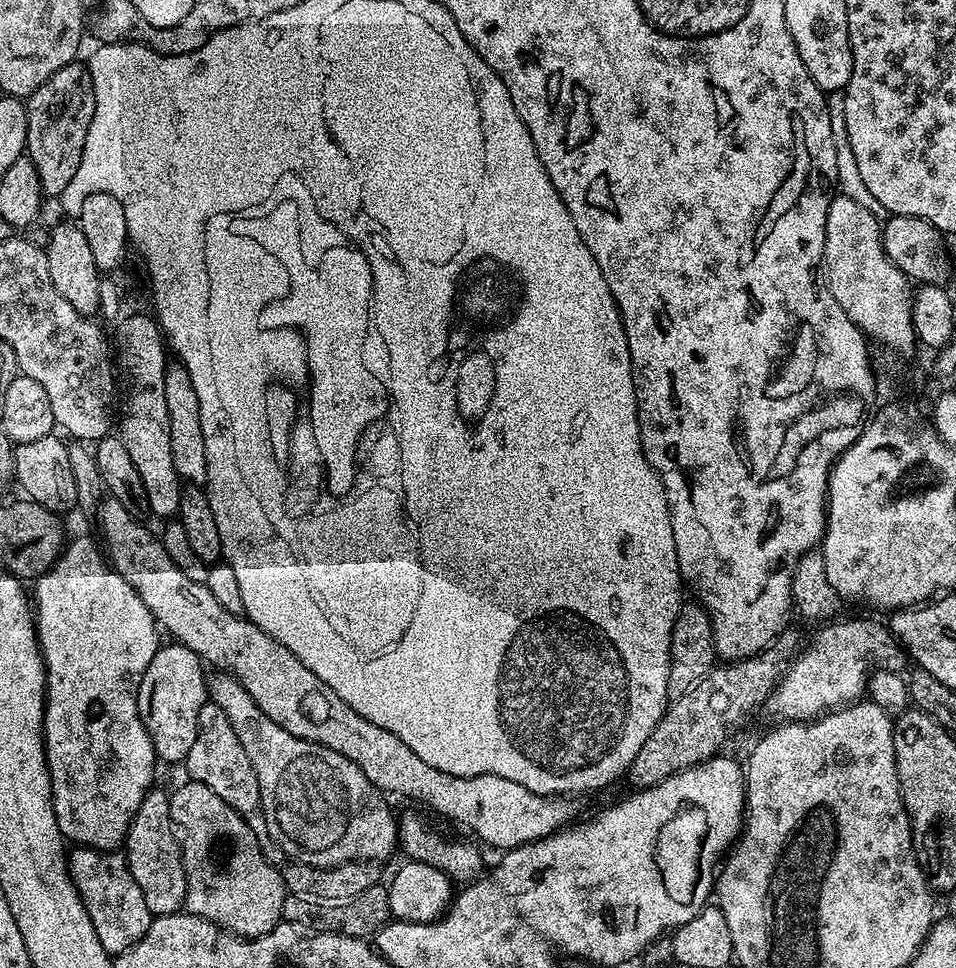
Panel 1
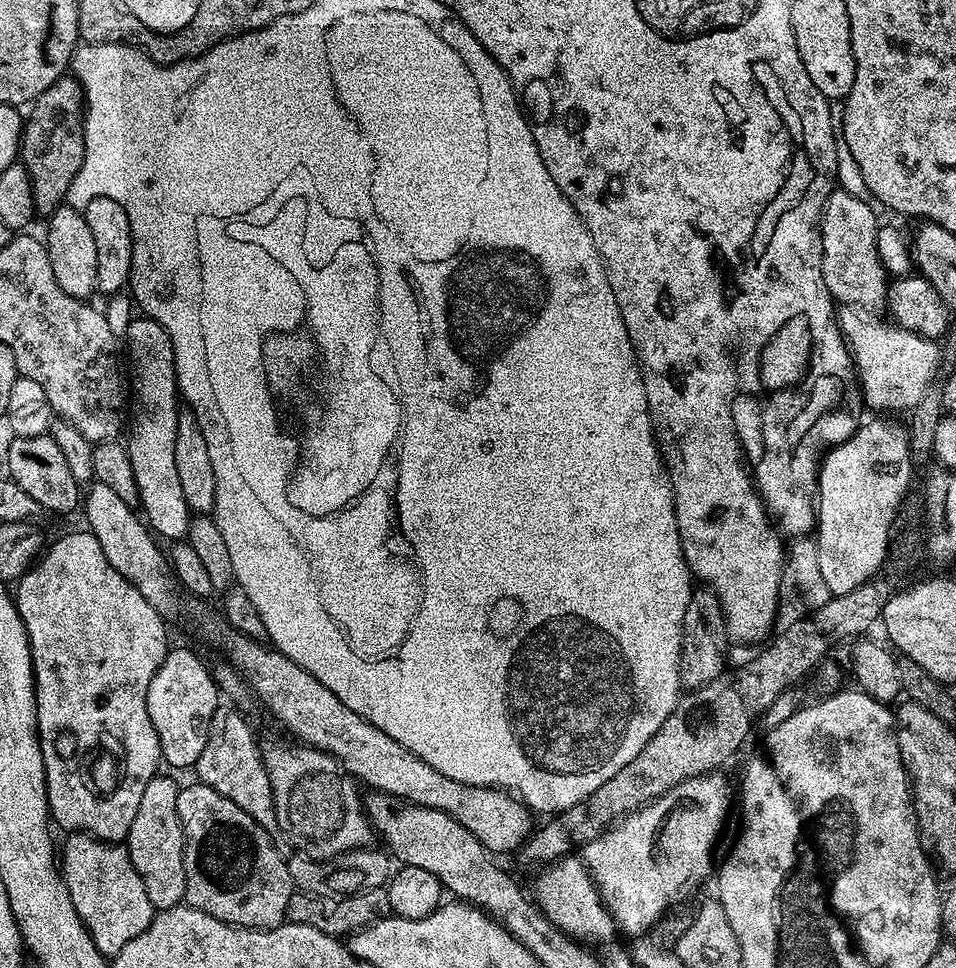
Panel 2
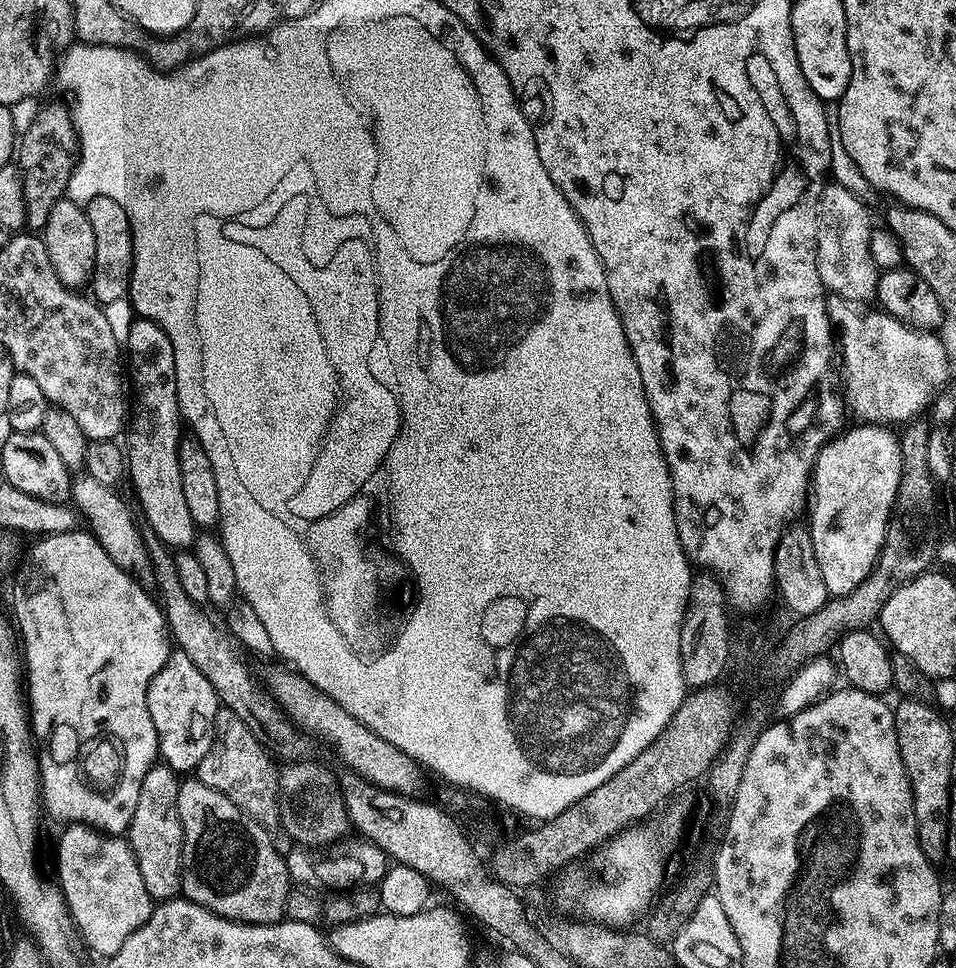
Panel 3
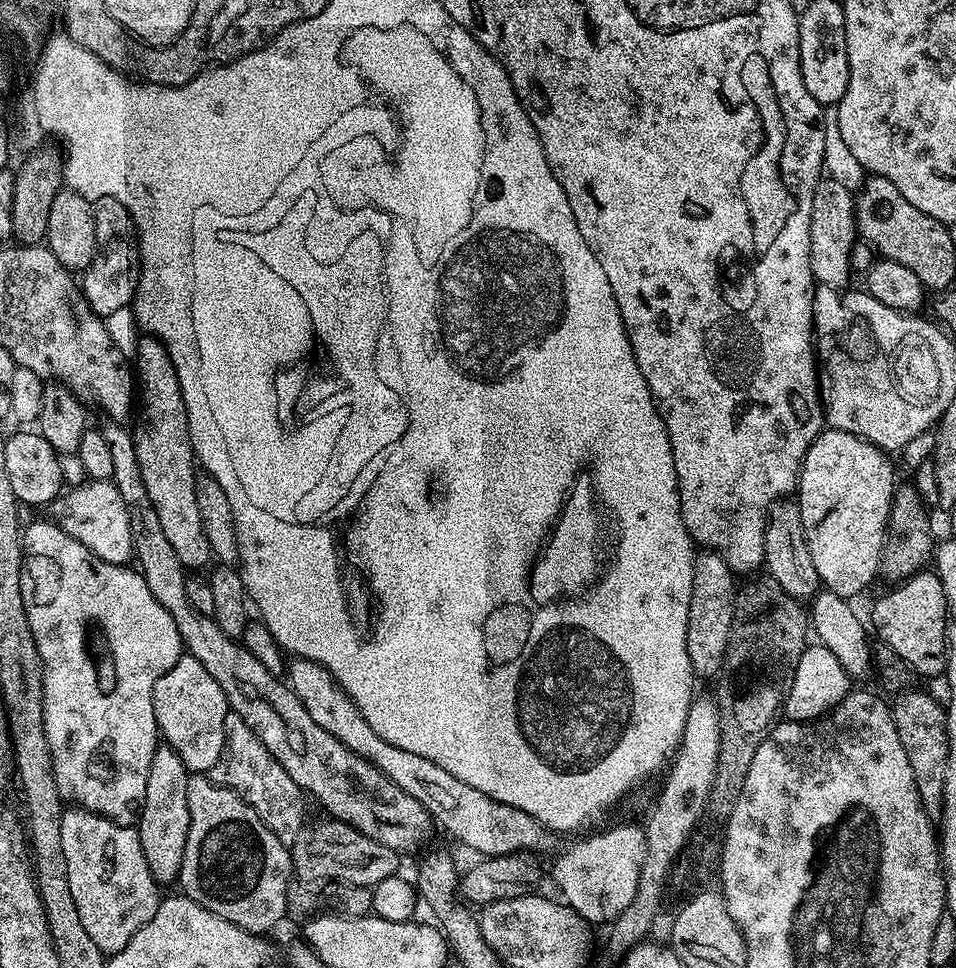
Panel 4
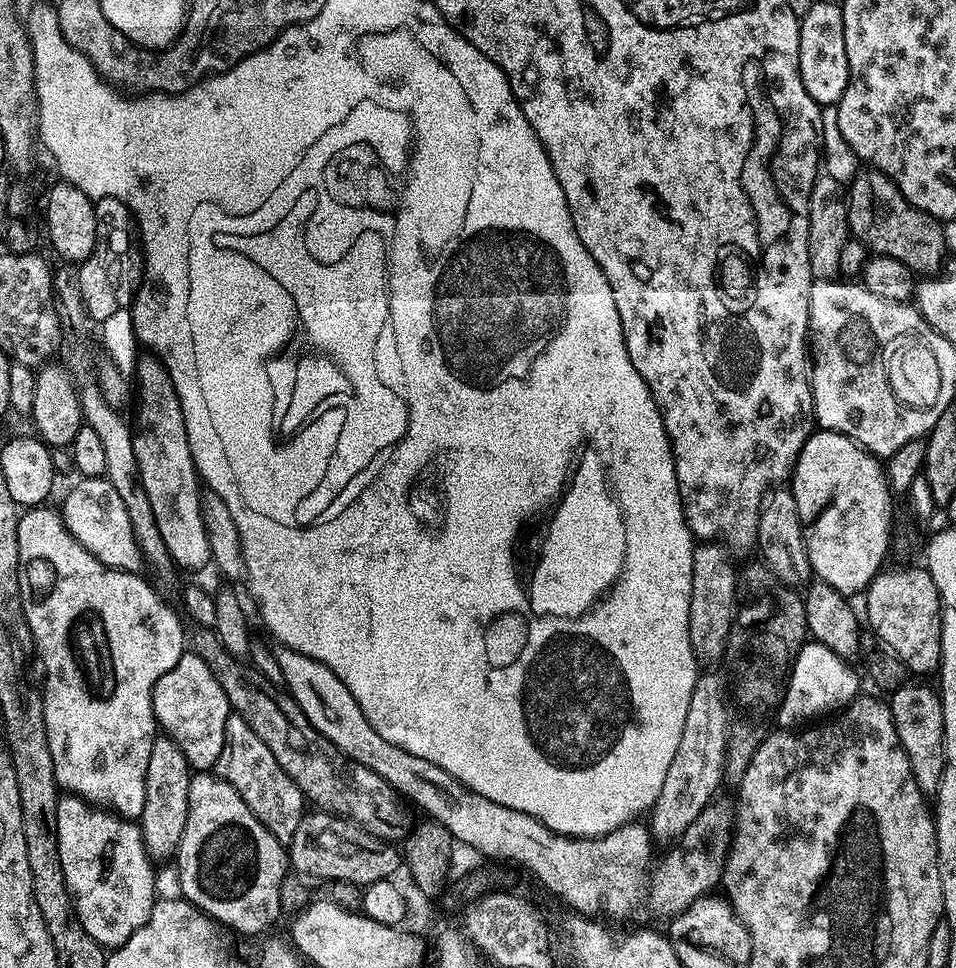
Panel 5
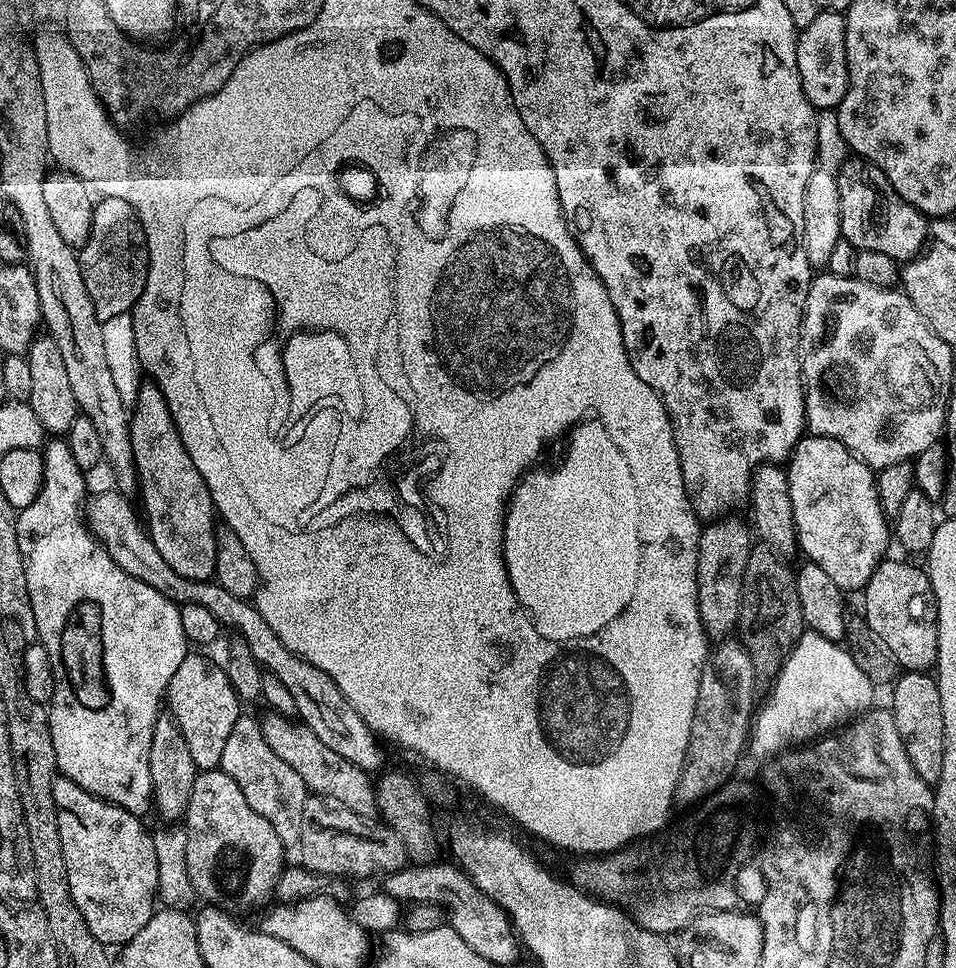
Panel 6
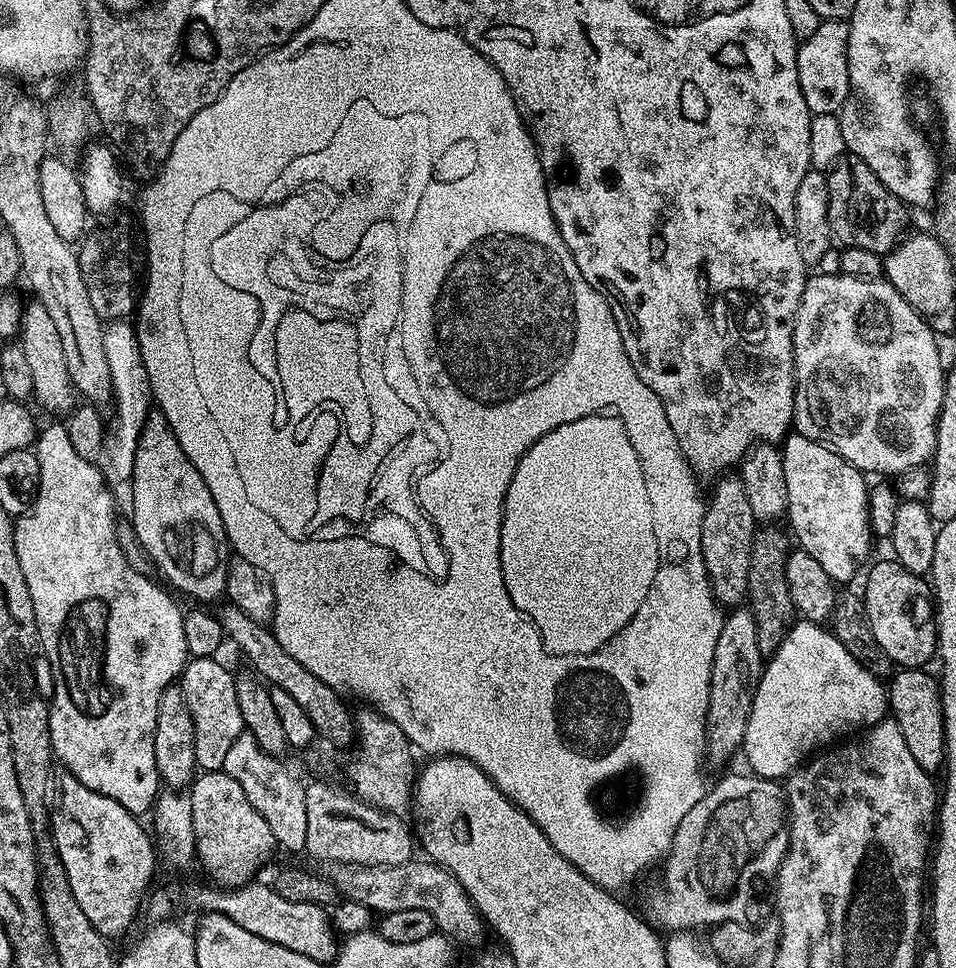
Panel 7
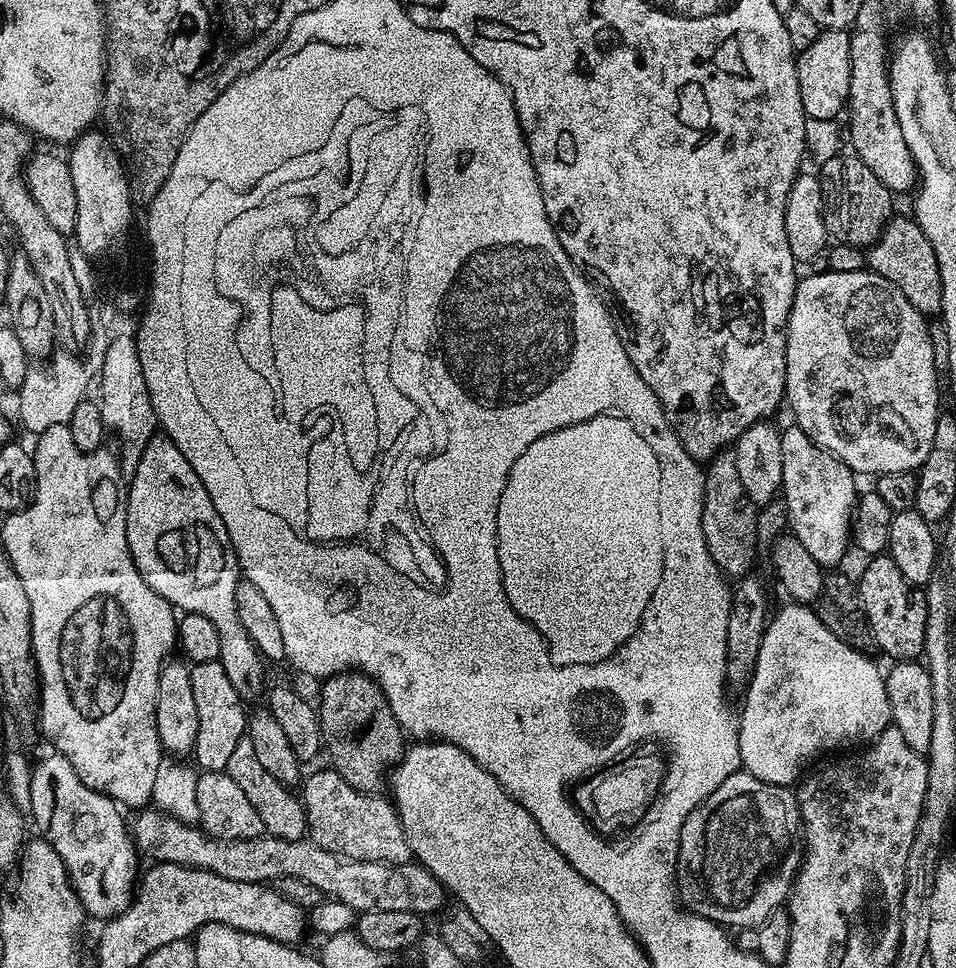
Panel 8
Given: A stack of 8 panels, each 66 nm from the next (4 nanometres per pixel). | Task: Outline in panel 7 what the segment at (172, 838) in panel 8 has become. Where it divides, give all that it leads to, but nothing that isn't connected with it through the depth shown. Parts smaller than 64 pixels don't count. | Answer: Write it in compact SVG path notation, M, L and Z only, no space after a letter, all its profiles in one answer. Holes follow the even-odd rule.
M413 858L398 866L363 868L357 864L331 865L330 879L343 899L362 902L374 914L394 910L426 910L434 918L437 929L453 941L476 944L486 933L486 925L480 913L472 905L466 890L447 870L427 858Z

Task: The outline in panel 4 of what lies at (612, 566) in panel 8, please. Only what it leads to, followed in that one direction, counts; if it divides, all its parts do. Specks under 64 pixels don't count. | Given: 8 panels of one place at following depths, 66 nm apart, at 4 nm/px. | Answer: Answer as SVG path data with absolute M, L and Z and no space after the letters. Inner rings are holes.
M578 492L565 503L539 553L534 584L534 596L537 601L544 603L560 600L563 596L579 597L597 579L601 571L600 516L596 513L595 502L586 493Z

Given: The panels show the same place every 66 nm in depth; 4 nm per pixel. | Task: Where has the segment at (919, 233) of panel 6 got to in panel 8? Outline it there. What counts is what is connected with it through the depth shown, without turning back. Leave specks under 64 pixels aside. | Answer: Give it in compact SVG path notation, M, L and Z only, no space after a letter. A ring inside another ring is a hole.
M854 154L830 158L830 162L819 165L818 175L822 186L824 225L829 237L837 244L849 244L855 248L867 249L875 244L894 215L893 193L885 184L878 182L878 178L874 178L874 170Z

